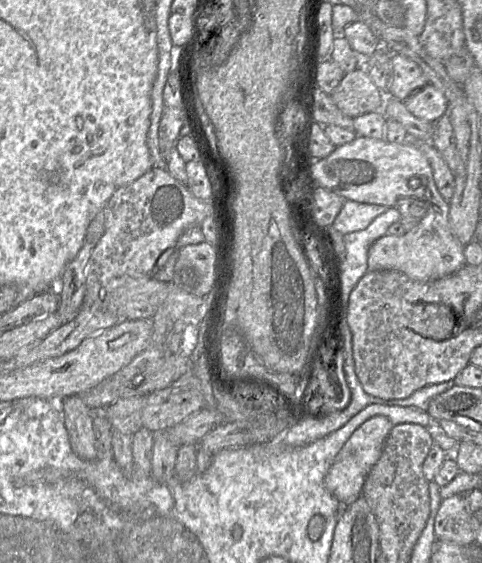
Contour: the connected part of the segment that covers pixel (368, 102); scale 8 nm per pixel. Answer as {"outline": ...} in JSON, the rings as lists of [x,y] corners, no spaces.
{"outline":[[[361,66],[346,73],[329,95],[344,114],[353,118],[374,112],[385,101],[385,92],[376,86]]]}

